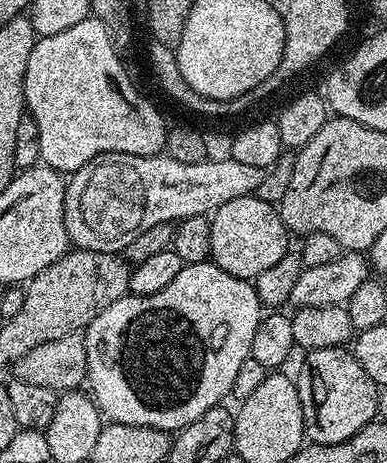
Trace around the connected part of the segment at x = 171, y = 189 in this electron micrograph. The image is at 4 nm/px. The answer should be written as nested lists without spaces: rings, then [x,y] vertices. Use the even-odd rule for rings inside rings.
[[[104,153],[95,155],[83,167],[79,167],[68,178],[65,186],[63,219],[67,227],[70,246],[99,251],[100,253],[120,254],[143,231],[155,227],[155,223],[168,225],[176,223],[182,217],[204,217],[213,210],[231,203],[231,199],[247,197],[258,192],[265,181],[266,170],[250,167],[248,163],[234,161],[225,155],[222,161],[206,159],[203,163],[179,163],[167,155],[140,157],[126,153]]]

